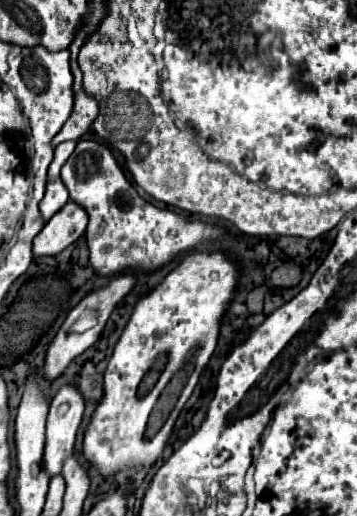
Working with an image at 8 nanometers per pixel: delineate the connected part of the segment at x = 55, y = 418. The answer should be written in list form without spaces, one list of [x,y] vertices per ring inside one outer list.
[[[64,385],[54,395],[48,425],[46,425],[46,449],[44,449],[44,467],[50,475],[62,471],[62,463],[68,453],[74,449],[76,433],[80,429],[84,415],[84,397],[78,387]]]

